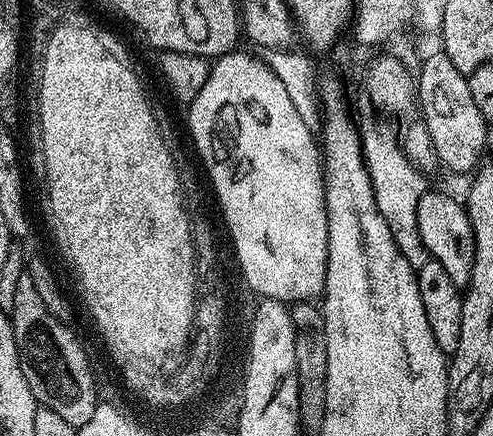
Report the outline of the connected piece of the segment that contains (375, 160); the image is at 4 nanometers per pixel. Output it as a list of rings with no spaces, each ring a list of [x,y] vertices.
[[[377,123],[370,129],[369,135],[364,136],[365,168],[369,171],[371,185],[375,189],[375,205],[387,223],[387,229],[391,229],[391,237],[395,237],[395,245],[407,257],[407,261],[413,268],[419,269],[430,259],[428,249],[424,247],[419,235],[419,225],[416,224],[416,209],[419,199],[427,190],[425,184],[426,172],[412,163],[401,149],[398,136],[389,127]]]

